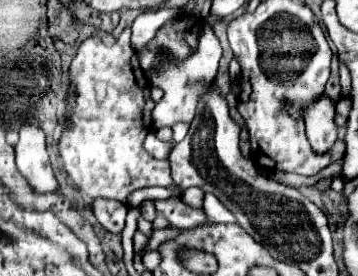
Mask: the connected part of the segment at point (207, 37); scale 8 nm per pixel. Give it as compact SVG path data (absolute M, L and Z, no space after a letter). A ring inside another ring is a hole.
M205 26L203 34L201 34L199 50L195 54L191 54L187 60L183 60L179 64L161 60L159 74L157 76L149 76L151 84L163 88L163 92L165 92L163 100L157 102L152 110L152 123L155 129L163 126L173 126L177 122L191 122L193 120L195 108L197 108L197 98L199 98L197 92L205 92L207 86L215 80L219 58L221 58L221 44L219 44L217 36L213 34L213 30L209 26Z

